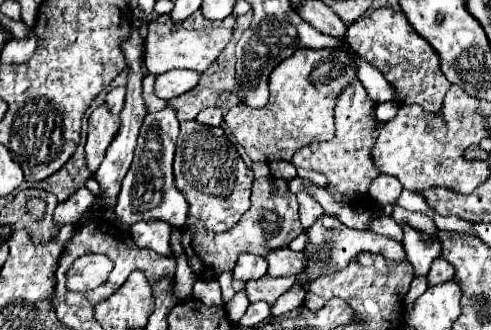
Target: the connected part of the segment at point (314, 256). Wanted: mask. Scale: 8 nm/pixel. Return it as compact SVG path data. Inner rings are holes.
M322 215L312 227L306 229L306 235L308 235L308 243L304 247L304 257L306 257L306 267L304 271L300 273L300 279L304 285L310 285L312 281L316 281L320 275L330 275L330 273L336 273L336 271L342 271L344 265L348 265L348 261L352 261L352 257L356 253L362 253L362 251L370 251L370 253L380 253L388 259L406 259L404 257L404 249L402 249L402 243L396 241L396 239L390 239L390 237L384 237L384 235L376 235L372 231L356 231L356 229L350 229L346 227L338 217L334 215Z

